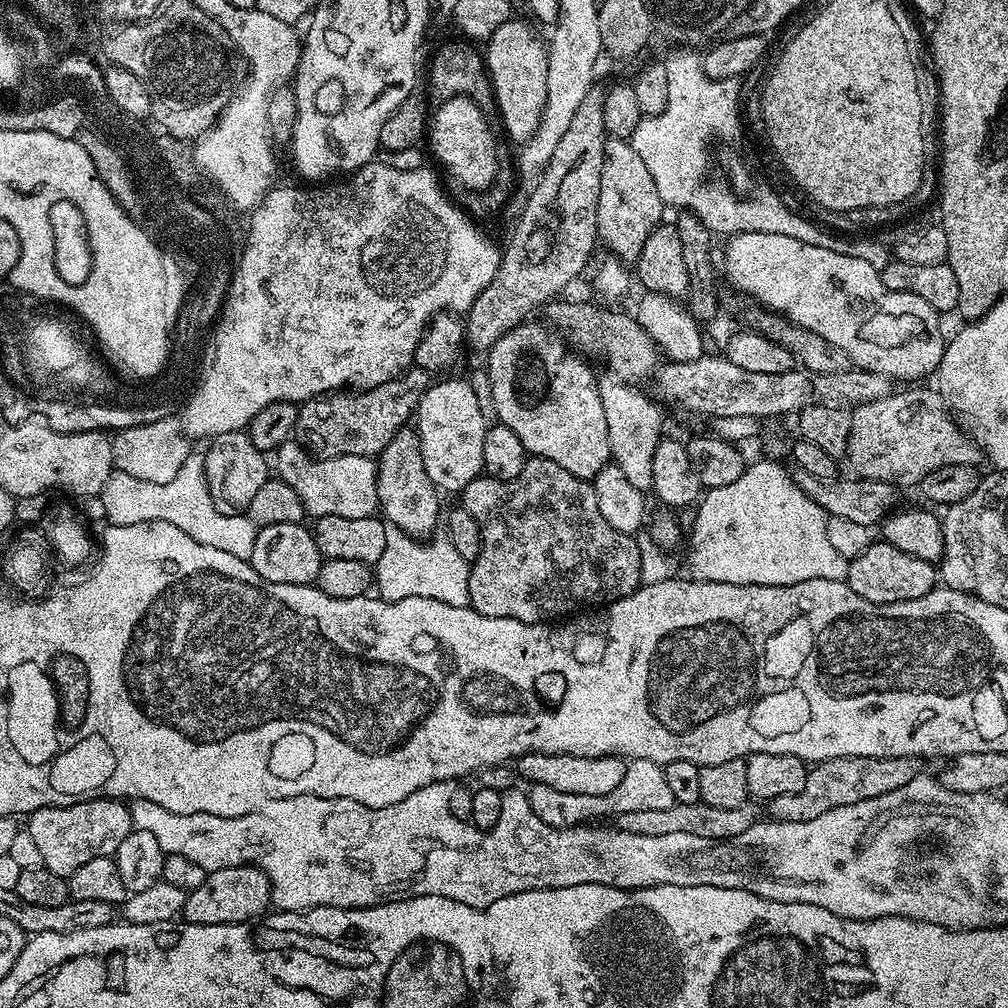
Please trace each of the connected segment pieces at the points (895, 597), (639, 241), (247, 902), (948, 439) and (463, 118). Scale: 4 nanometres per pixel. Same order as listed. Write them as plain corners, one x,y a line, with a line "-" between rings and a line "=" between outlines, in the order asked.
874,542
858,558
848,561
848,579
846,583
858,598
875,604
893,604
910,602
930,594
938,587
938,568
936,564
926,562
909,552
898,550
883,542
=
609,139
604,146
604,165
602,166
602,186
598,194
596,211
597,237
606,244
613,257
633,263
640,256
647,238
665,219
666,205
650,178
650,170
638,158
631,143
626,140
=
239,864
205,875
202,886
191,889
184,903
183,919
190,924
246,924
256,922
272,904
272,884
260,868
=
908,386
905,392
893,391
886,398
874,402
855,405
851,409
852,429
848,435
846,460
852,463
857,477
866,480
881,480
887,484
919,486
926,474
942,470
942,466
962,466
963,464
979,465
982,460
982,449
976,441
964,431
957,417
950,411
948,404
940,397
935,387
=
455,96
454,98
450,98
445,104
439,105
439,107
435,109
434,115
431,117
430,144
432,140
432,148
434,151
436,151
436,156
438,159
440,159
441,166
444,167
445,170
448,171
449,174
461,184
461,189
487,190
489,186
492,185
492,179
494,179
496,176
496,169
498,167
498,155
496,156
496,140
494,137
492,137
492,128
488,124
491,124
489,117
484,116
482,114
482,110
478,110
478,106
474,106
474,102
470,102
470,98
466,98
465,96

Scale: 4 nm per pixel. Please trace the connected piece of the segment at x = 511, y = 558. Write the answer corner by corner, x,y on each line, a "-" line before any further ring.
532,456
525,459
522,474
509,480
481,474
464,487
458,500
470,518
478,522
478,530
482,534
482,550
468,569
468,602
478,614
543,624
549,618
564,618
593,606
613,604
615,600
636,591
642,583
637,537
614,530
614,526
602,518
602,510
598,510
595,487
589,481
570,474
570,470
562,470
558,462

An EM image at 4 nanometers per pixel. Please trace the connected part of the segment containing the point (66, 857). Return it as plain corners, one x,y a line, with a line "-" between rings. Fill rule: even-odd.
101,798
73,804
46,806
34,810
27,817
26,831
38,845
44,867
54,874
67,877
85,862
103,856
115,857
118,846
132,832
132,809
123,799

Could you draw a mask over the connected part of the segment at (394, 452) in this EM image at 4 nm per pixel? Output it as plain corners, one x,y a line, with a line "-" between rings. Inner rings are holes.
408,426
401,428
400,432
394,434
394,438
390,438
388,445
380,451
375,463
378,508
387,523
418,541
431,537
437,531
435,528
436,519
440,516
441,493
430,478
430,474
426,474
418,433

